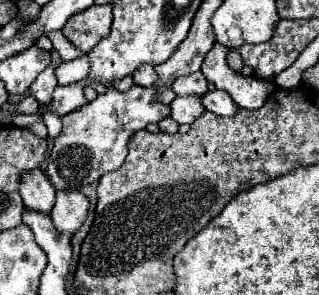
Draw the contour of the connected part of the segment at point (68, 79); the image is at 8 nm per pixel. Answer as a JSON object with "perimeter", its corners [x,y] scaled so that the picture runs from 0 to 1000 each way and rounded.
{"perimeter":[[[260,186],[260,193],[248,193],[248,200],[229,200],[229,207],[216,207],[216,214],[191,214],[191,220],[179,227],[185,288],[223,288],[223,281],[241,281],[241,275],[273,268],[279,234],[285,234],[285,214],[279,214],[273,186]]]}

